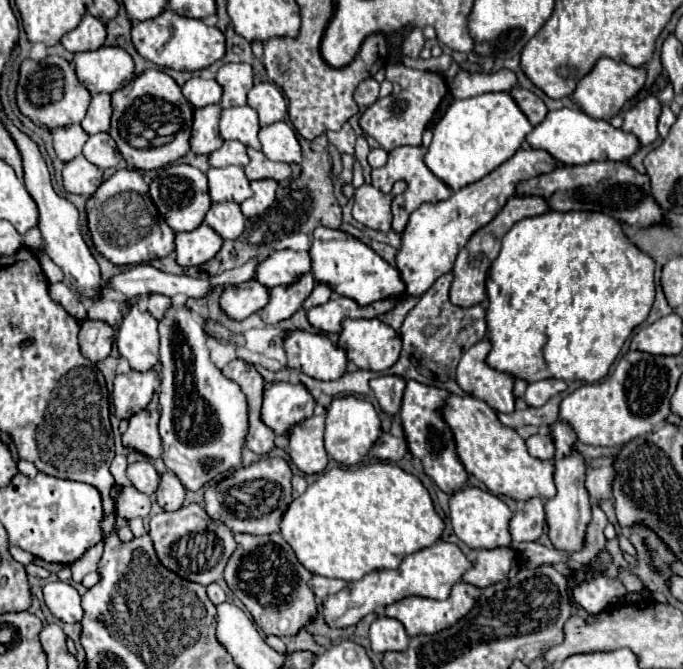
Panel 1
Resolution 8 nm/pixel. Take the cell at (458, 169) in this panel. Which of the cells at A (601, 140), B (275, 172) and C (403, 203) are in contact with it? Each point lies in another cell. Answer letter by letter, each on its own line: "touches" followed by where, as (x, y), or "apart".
A: touches (528, 132)
B: apart
C: touches (435, 174)

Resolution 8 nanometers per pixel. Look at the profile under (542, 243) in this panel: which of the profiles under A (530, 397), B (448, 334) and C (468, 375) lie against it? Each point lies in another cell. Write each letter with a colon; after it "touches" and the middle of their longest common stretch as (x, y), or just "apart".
A: touches (548, 378)
B: touches (485, 320)
C: touches (491, 366)

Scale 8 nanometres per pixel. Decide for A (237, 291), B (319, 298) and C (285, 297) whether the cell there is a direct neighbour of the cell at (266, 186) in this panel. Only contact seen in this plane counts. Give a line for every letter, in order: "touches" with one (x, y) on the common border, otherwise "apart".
A: apart
B: apart
C: apart

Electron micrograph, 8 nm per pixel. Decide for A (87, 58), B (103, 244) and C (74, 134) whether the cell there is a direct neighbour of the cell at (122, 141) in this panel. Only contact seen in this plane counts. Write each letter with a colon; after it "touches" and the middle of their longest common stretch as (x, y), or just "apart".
A: touches (124, 86)
B: touches (137, 169)
C: apart

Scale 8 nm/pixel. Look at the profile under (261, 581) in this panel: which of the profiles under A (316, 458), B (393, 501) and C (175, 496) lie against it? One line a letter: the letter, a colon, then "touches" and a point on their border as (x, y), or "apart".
A: apart
B: touches (295, 554)
C: apart

